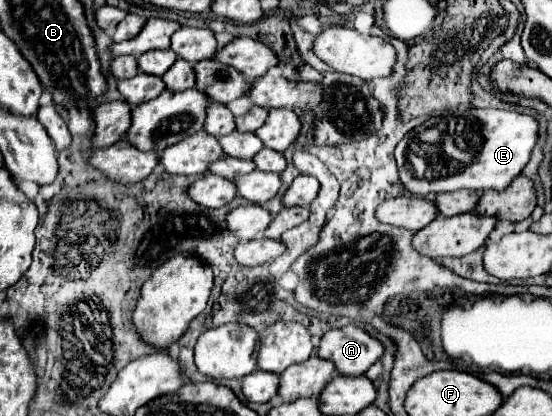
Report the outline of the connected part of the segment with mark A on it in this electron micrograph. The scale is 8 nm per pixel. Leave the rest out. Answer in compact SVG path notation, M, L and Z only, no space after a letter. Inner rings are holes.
M353 324L325 332L317 348L317 356L331 360L335 370L343 376L365 374L365 370L377 362L381 354L383 344Z

